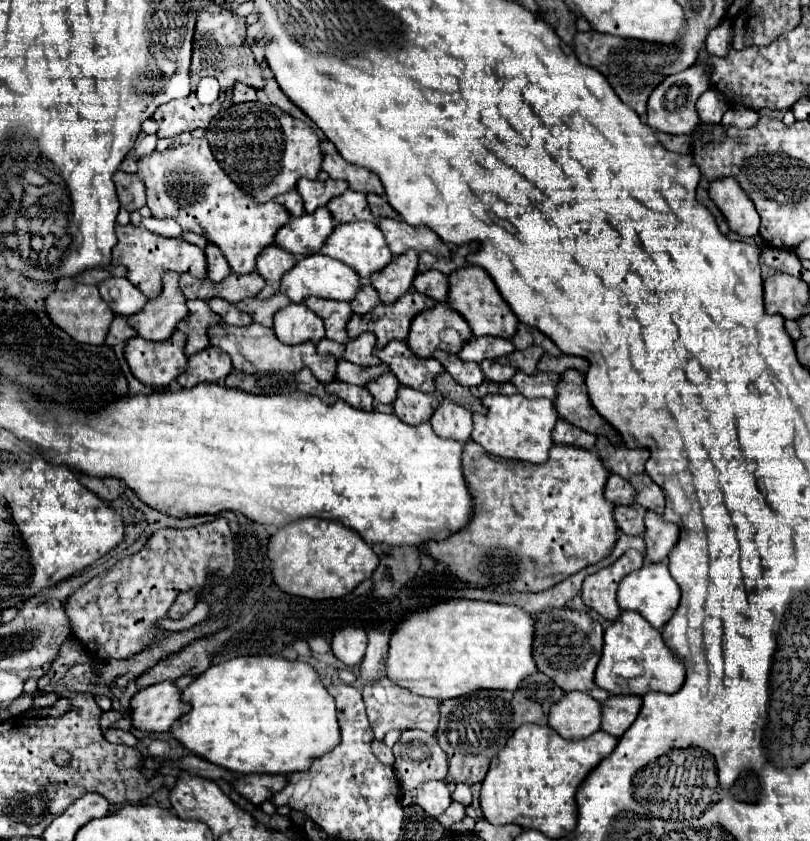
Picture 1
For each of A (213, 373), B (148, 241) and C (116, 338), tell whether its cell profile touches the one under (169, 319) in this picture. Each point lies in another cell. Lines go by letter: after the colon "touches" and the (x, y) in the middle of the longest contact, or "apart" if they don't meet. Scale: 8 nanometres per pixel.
A: apart
B: touches (161, 281)
C: touches (130, 326)

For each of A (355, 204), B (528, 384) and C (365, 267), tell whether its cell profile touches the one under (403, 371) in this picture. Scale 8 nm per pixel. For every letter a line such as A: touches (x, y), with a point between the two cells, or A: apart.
A: apart
B: apart
C: apart

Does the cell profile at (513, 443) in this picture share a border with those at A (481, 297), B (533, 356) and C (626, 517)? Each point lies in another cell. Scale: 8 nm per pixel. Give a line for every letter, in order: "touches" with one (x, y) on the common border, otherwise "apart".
A: apart
B: apart
C: apart

